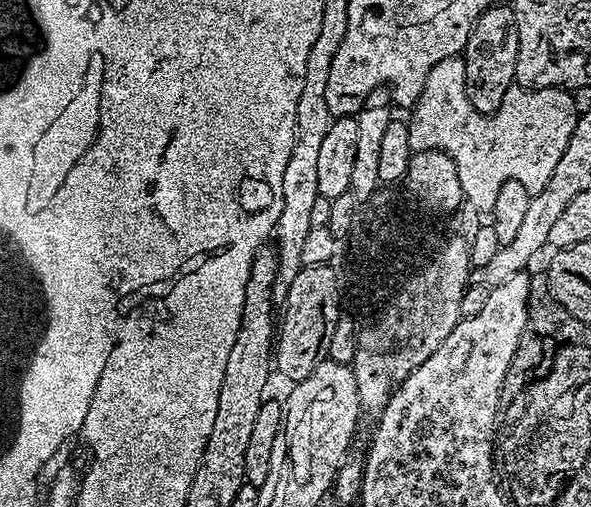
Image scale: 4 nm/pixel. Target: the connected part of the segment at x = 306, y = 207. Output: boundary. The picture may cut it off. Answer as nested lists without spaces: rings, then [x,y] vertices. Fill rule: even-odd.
[[[301,104],[297,108],[293,152],[289,152],[289,164],[285,164],[285,177],[281,183],[281,200],[283,201],[281,216],[277,216],[273,235],[276,247],[292,246],[292,248],[298,248],[302,246],[312,226],[316,225],[317,222],[315,205],[320,205],[321,202],[317,188],[317,160],[320,154],[321,140],[325,140],[325,132],[329,132],[336,117],[329,112],[329,108],[325,105],[307,105]]]

